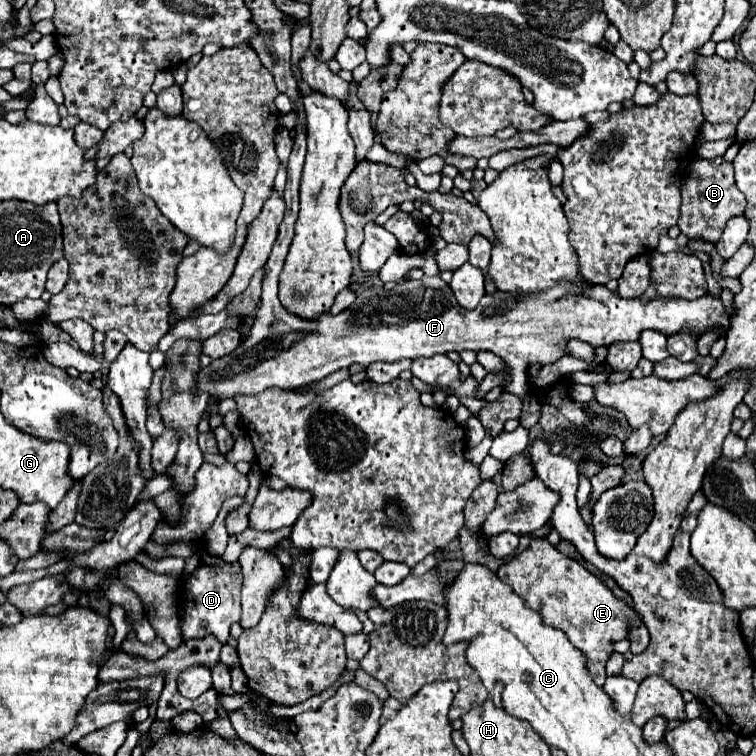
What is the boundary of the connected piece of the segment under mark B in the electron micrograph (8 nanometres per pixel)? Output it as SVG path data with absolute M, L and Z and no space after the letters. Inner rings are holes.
M724 157L718 159L698 159L692 167L686 169L684 181L682 181L682 207L680 207L680 219L678 227L688 239L706 239L706 241L718 241L722 235L722 229L726 227L726 221L736 215L744 215L746 199L740 193L740 189L734 183L734 167Z

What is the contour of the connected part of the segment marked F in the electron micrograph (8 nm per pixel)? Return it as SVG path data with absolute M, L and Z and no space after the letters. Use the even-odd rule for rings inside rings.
M302 95L296 105L296 135L294 147L288 159L288 181L284 189L286 213L280 223L278 239L266 263L266 277L262 283L262 303L252 323L250 335L234 349L234 353L214 359L208 367L202 367L196 375L196 391L208 393L212 399L234 399L236 395L258 395L270 387L298 389L324 379L326 375L348 369L358 363L368 367L376 361L394 363L400 359L432 357L448 351L492 351L510 367L510 385L504 391L524 399L530 388L527 368L530 364L554 363L566 353L568 339L582 339L592 347L612 345L614 341L638 341L644 329L654 329L664 335L678 333L684 325L690 325L698 335L706 329L724 325L730 327L722 301L704 295L694 301L676 299L662 301L660 297L642 303L640 299L622 299L608 291L604 285L580 291L568 283L560 283L554 289L538 293L534 297L522 293L496 291L484 295L476 309L468 311L458 305L450 287L440 277L422 277L420 281L400 281L392 291L382 287L370 287L362 291L350 309L330 315L322 313L316 319L302 319L288 313L278 299L278 277L294 237L294 223L300 209L298 189L302 177L302 165L306 157L306 113Z

